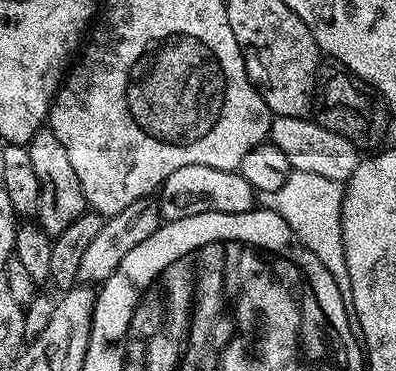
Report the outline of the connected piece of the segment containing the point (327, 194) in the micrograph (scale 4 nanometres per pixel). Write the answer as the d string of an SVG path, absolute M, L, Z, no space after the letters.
M291 172L288 183L280 187L275 193L264 193L260 197L260 205L263 209L270 209L328 267L328 275L336 279L336 287L340 287L343 295L350 292L350 280L348 279L348 263L344 259L344 235L342 234L342 194L344 185L341 181L326 179L321 175Z

